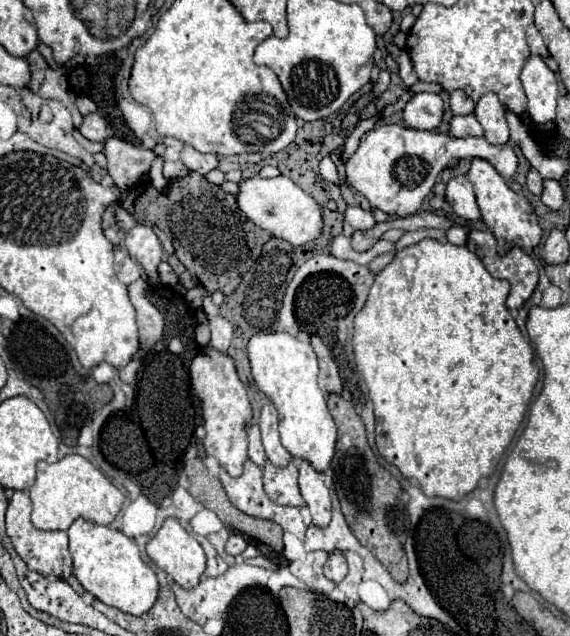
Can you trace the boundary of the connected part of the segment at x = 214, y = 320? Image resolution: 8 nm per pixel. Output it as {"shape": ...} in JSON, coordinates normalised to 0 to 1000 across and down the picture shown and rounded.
{"shape":[[[358,465],[354,484],[358,484],[361,497],[365,497],[365,513],[368,513],[368,522],[372,522],[372,538],[368,541],[375,547],[396,553],[396,547],[407,538],[407,525],[411,525],[407,509],[382,494],[382,484],[372,478],[372,469],[368,465]]]}

